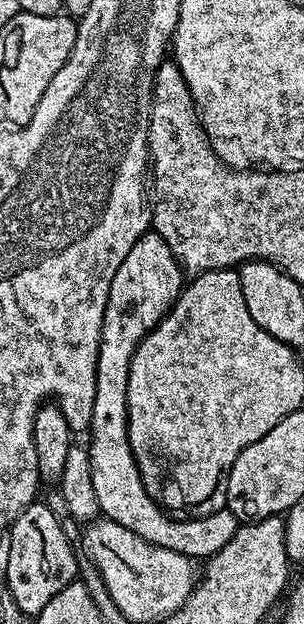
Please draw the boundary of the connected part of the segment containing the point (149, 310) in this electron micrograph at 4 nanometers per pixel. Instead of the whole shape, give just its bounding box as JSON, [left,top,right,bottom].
[88,232,236,560]

